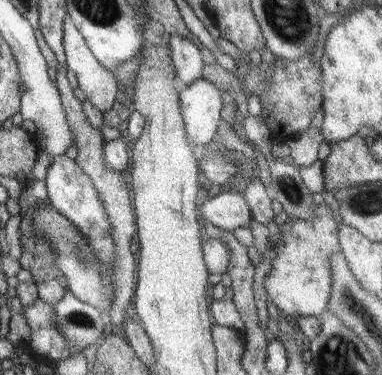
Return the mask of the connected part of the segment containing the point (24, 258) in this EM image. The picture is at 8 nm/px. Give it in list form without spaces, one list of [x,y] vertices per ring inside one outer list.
[[[37,200],[29,205],[20,215],[20,223],[18,224],[19,243],[21,247],[20,257],[17,259],[20,268],[27,270],[34,278],[37,284],[44,280],[57,280],[58,283],[68,290],[68,282],[63,273],[55,266],[56,254],[51,252],[49,244],[41,237],[34,235],[32,231],[32,212],[40,206],[40,204],[48,204],[48,200]]]

